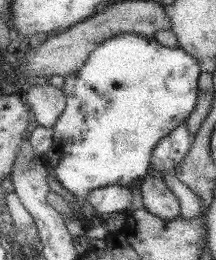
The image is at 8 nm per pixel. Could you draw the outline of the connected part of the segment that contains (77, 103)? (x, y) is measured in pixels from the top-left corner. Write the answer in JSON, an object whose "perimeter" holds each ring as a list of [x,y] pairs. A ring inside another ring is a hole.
{"perimeter":[[[130,33],[121,34],[117,37],[109,38],[108,40],[105,40],[104,42],[100,43],[100,45],[96,46],[96,49],[93,49],[89,53],[89,56],[86,58],[86,61],[84,62],[84,65],[81,65],[80,69],[64,77],[64,84],[61,90],[63,91],[65,97],[65,108],[64,111],[61,113],[61,116],[56,120],[56,123],[54,123],[52,127],[53,134],[50,148],[48,148],[48,150],[41,155],[41,160],[43,161],[42,165],[44,165],[44,167],[47,169],[47,173],[50,173],[53,177],[55,177],[60,182],[60,185],[64,189],[66,189],[66,191],[72,193],[74,200],[76,200],[77,204],[79,204],[80,207],[81,203],[80,201],[77,201],[77,198],[86,199],[87,193],[91,189],[102,188],[108,185],[120,185],[124,187],[131,187],[131,182],[133,179],[143,177],[146,173],[149,173],[149,159],[151,158],[151,153],[154,149],[154,146],[160,141],[160,139],[162,139],[165,135],[168,135],[173,129],[176,129],[176,127],[178,127],[180,124],[185,123],[185,119],[188,117],[188,115],[190,115],[190,113],[192,113],[192,110],[194,109],[197,100],[197,79],[200,73],[200,67],[198,66],[199,64],[200,62],[196,61],[193,57],[190,57],[188,54],[186,54],[186,52],[182,52],[182,50],[180,50],[180,47],[166,48],[158,44],[153,38],[144,38],[142,36],[133,35]]]}

